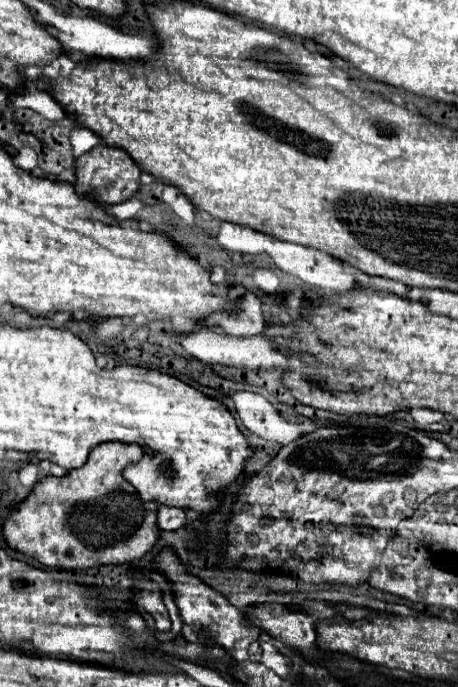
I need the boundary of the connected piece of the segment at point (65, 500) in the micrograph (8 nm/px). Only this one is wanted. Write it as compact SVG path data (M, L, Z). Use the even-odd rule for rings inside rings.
M108 442L96 446L82 468L74 468L62 478L46 476L4 520L4 538L8 546L36 558L44 566L68 570L140 560L154 548L162 532L156 522L160 504L140 500L136 488L124 478L126 466L142 458L144 448L138 444ZM82 552L86 556L82 556ZM52 554L78 556L66 556L66 562L62 562L62 556L52 558Z

